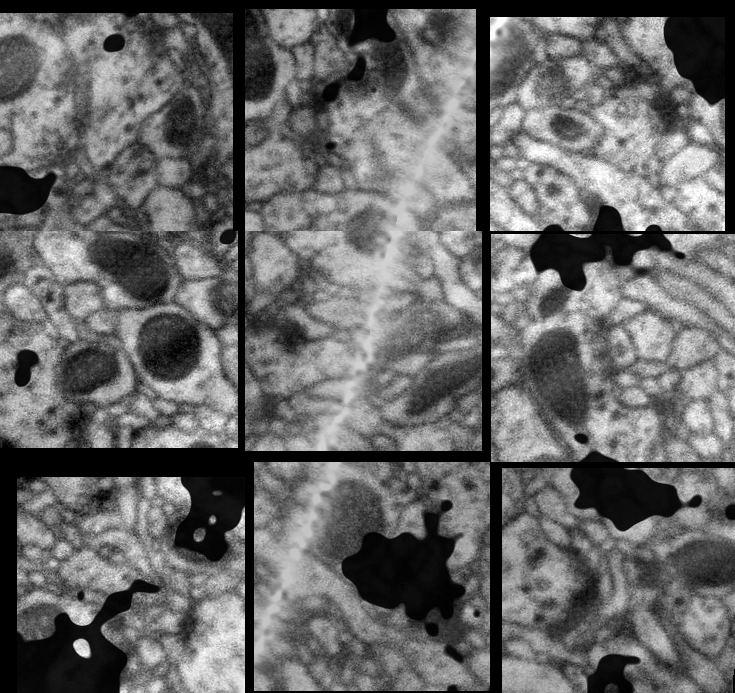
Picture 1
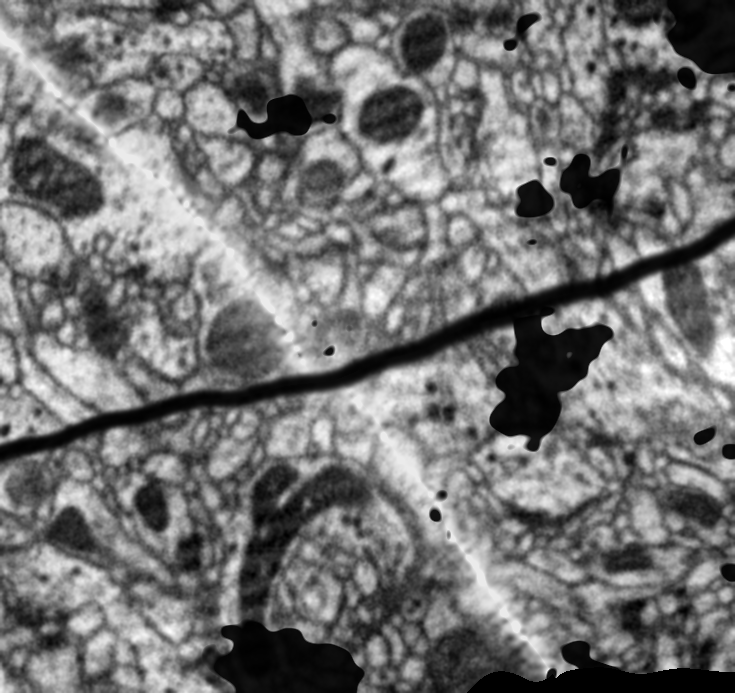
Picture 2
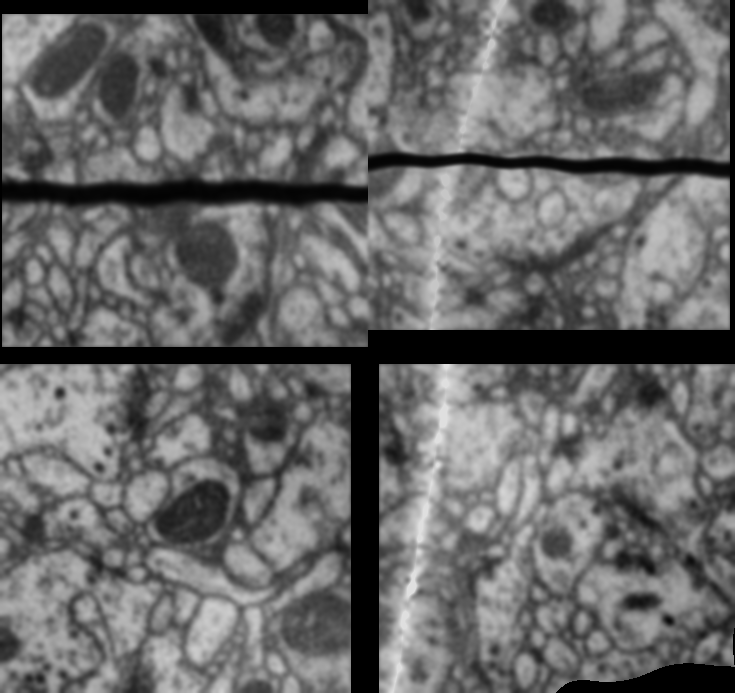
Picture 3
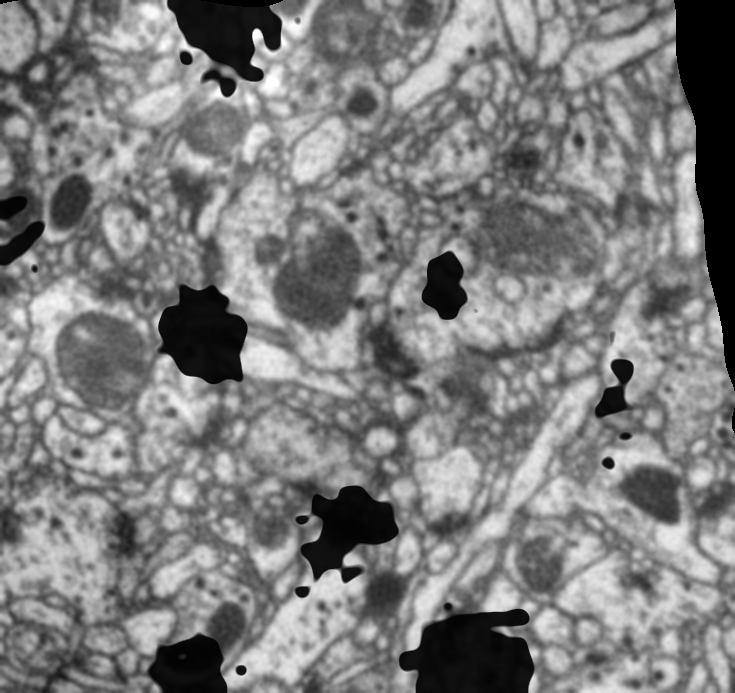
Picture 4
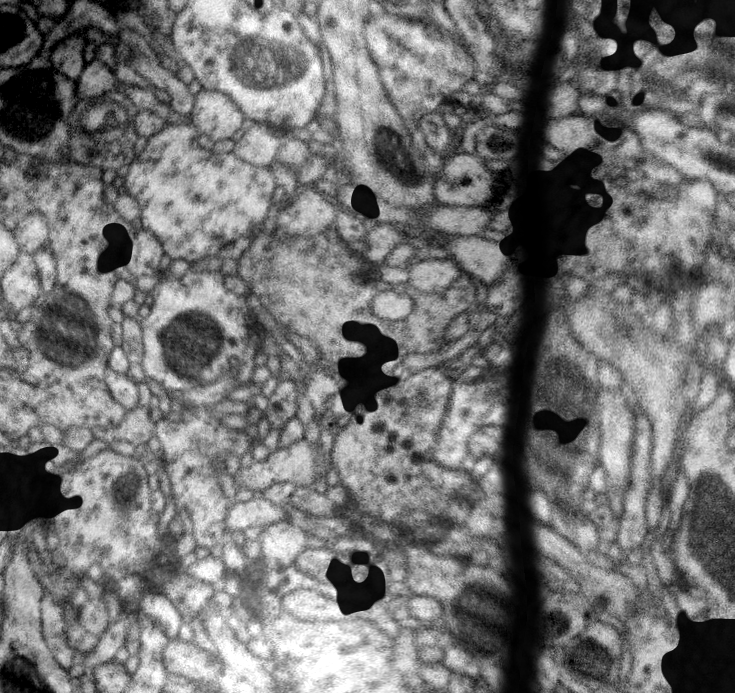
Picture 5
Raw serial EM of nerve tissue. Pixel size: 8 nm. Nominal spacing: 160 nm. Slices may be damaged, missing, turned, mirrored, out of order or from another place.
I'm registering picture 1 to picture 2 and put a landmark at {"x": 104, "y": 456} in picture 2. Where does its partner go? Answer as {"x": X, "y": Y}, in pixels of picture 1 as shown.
{"x": 513, "y": 164}

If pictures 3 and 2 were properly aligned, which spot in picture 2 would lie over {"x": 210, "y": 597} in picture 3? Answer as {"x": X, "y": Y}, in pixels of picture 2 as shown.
{"x": 269, "y": 6}

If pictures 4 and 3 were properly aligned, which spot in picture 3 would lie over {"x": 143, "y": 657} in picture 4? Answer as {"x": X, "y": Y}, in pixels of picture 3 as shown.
{"x": 133, "y": 520}

